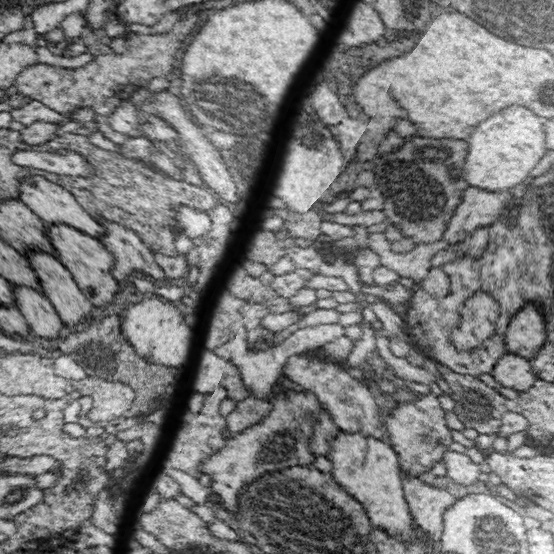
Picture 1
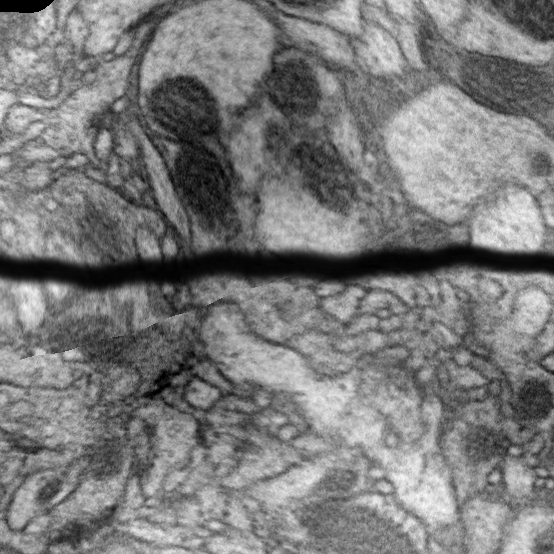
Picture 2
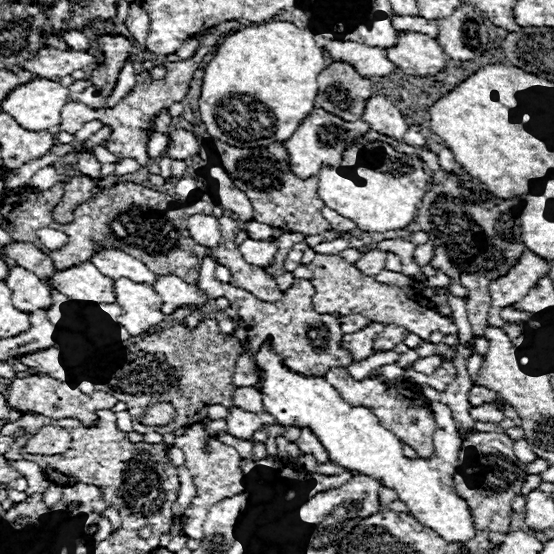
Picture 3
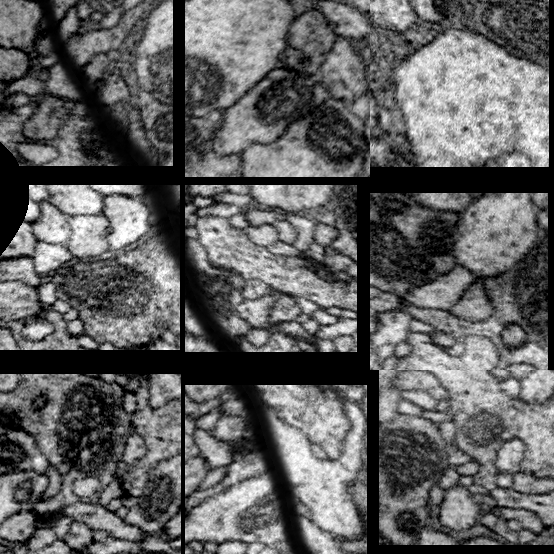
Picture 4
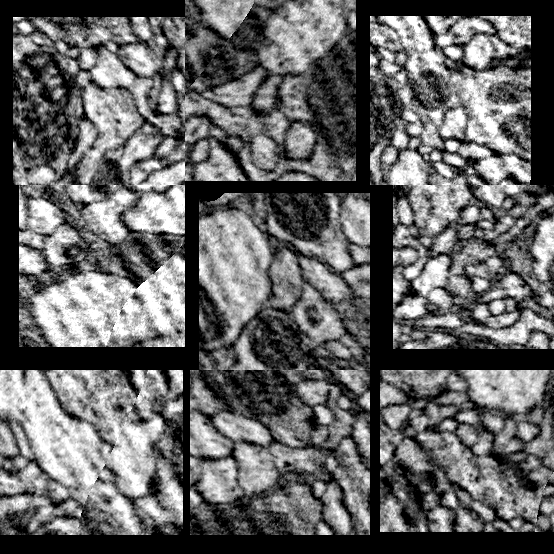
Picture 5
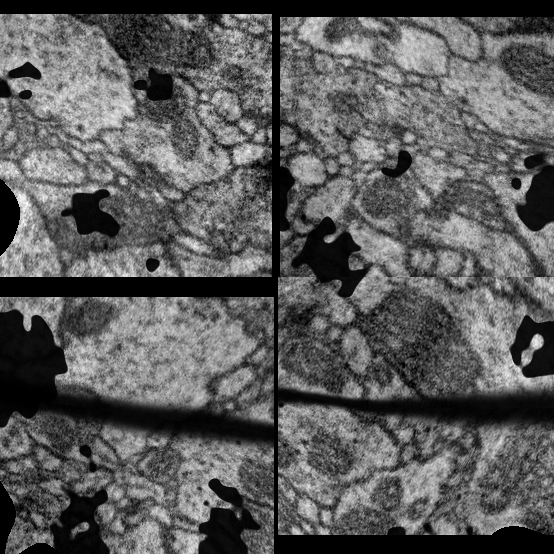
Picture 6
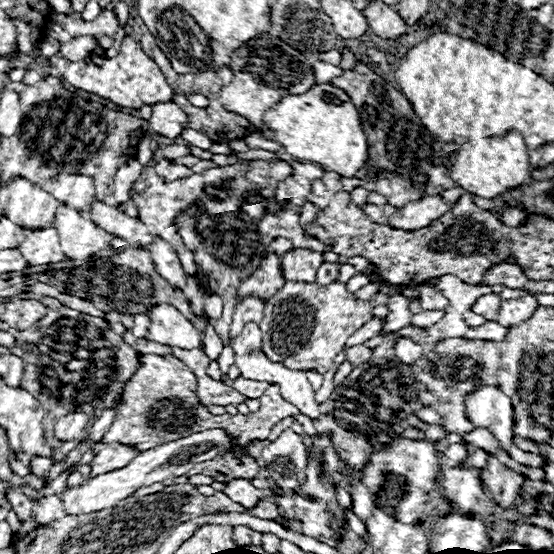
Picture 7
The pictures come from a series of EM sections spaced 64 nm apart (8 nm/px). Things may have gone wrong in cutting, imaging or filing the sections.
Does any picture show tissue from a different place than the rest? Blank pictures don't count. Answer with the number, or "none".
6

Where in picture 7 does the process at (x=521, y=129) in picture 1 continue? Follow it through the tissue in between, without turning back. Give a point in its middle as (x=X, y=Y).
(x=485, y=167)

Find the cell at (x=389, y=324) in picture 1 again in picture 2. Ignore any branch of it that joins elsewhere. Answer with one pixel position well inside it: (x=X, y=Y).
(x=441, y=336)

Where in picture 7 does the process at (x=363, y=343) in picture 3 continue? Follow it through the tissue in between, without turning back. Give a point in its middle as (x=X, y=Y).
(x=270, y=279)

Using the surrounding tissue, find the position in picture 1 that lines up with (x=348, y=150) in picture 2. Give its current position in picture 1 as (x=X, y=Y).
(x=330, y=110)

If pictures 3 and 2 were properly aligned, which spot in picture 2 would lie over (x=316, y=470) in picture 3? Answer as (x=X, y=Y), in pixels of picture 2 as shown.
(x=292, y=443)

